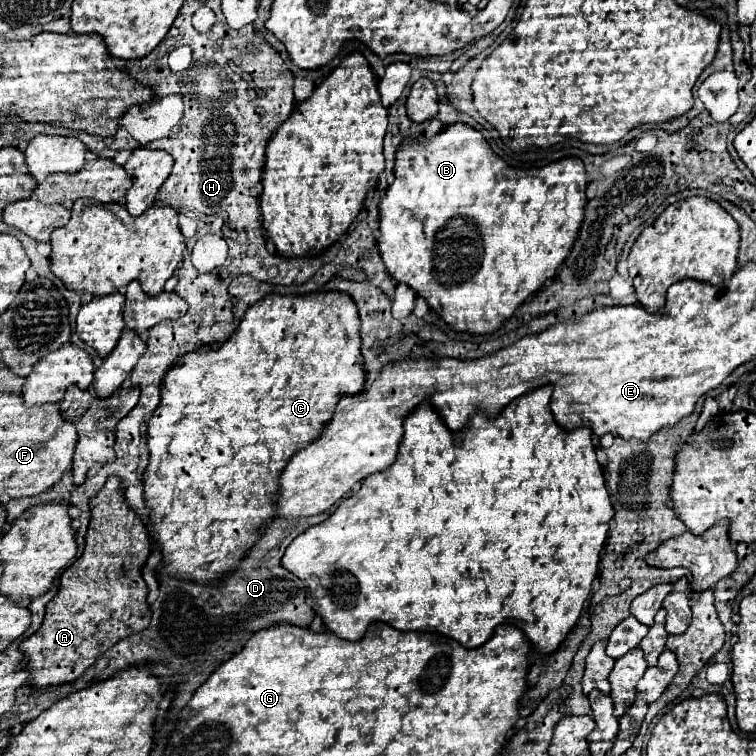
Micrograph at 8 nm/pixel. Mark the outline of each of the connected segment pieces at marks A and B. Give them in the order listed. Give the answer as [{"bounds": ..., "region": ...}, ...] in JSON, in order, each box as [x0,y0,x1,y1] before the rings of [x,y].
[{"bounds":[20,477,152,687],"region":[[[108,477],[106,485],[90,497],[90,525],[86,531],[86,547],[80,559],[76,559],[60,577],[60,589],[46,607],[42,627],[20,643],[20,651],[26,657],[26,669],[34,687],[52,687],[60,683],[76,681],[104,651],[116,645],[120,639],[144,631],[150,625],[150,609],[146,603],[148,587],[142,579],[142,567],[150,557],[152,545],[146,531],[146,523],[132,507],[128,507],[120,477]]]},{"bounds":[378,123,586,335],"region":[[[462,123],[446,127],[438,135],[434,135],[432,139],[426,139],[424,143],[416,143],[416,139],[410,139],[404,145],[400,145],[400,149],[396,153],[394,175],[396,175],[396,181],[386,189],[386,195],[378,205],[380,207],[378,251],[380,251],[380,257],[384,261],[384,267],[394,281],[408,285],[420,297],[424,297],[426,303],[446,321],[446,325],[450,325],[458,333],[488,335],[488,333],[494,333],[496,329],[500,329],[502,323],[514,315],[518,305],[522,305],[530,295],[534,295],[544,285],[546,279],[554,277],[556,269],[562,265],[562,261],[570,253],[572,243],[578,235],[582,217],[584,217],[586,171],[584,171],[584,163],[580,159],[568,157],[568,159],[556,161],[544,169],[528,169],[528,171],[526,169],[512,169],[488,147],[488,143],[480,135],[480,131],[474,131],[472,127],[462,125]]]}]

